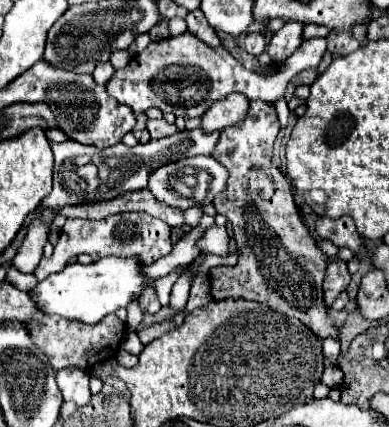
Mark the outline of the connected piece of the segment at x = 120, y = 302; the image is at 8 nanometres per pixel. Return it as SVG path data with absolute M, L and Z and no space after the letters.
M117 256L101 258L97 262L91 262L89 266L83 266L83 264L75 262L75 264L65 266L61 272L51 274L45 280L41 280L29 292L29 296L33 298L33 302L39 310L43 310L47 314L67 316L67 320L77 320L77 322L83 322L83 324L97 324L103 316L115 312L117 308L127 308L127 304L135 296L141 296L145 286L153 286L157 290L161 306L167 306L175 280L187 268L177 268L169 276L163 276L163 278L157 278L157 280L147 278L141 272L141 268L143 266L139 264L137 258L125 260L125 258L117 258Z

